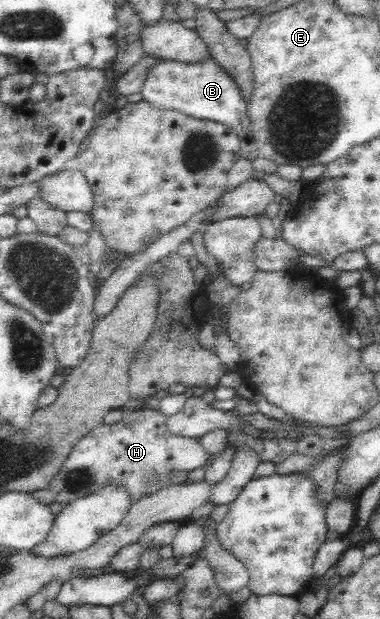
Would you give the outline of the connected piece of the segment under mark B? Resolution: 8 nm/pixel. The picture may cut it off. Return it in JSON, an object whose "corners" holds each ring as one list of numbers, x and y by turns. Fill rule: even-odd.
{"corners":[[162,60,148,75,141,89,143,99,162,109,181,111,196,119,209,119,236,130,241,141,241,157,248,160,261,157,247,114,248,104,242,99,234,80,213,60,204,63,176,63]]}

